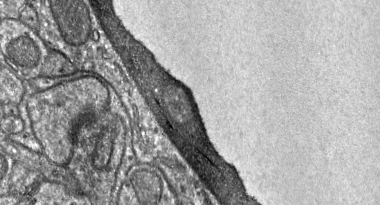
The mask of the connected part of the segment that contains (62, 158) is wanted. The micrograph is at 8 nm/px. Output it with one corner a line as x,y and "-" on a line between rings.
92,77
64,82
32,95
28,101
28,114
33,133
42,146
44,156
56,165
66,166
72,155
76,126
89,114
107,110
108,99
107,88

